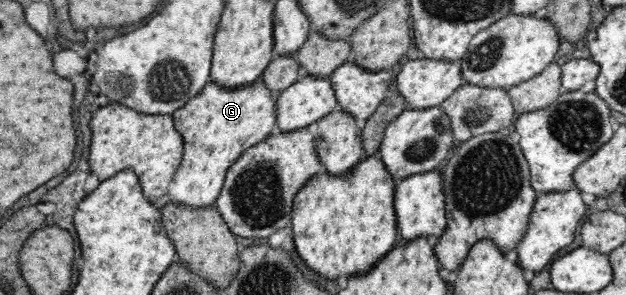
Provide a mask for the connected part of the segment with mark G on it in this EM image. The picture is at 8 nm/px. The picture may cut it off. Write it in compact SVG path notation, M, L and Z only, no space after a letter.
M261 78L234 90L209 81L198 95L172 114L174 128L183 138L183 157L166 194L154 204L158 209L168 206L168 202L192 208L215 204L228 168L250 146L256 146L276 130L276 95L265 87Z

